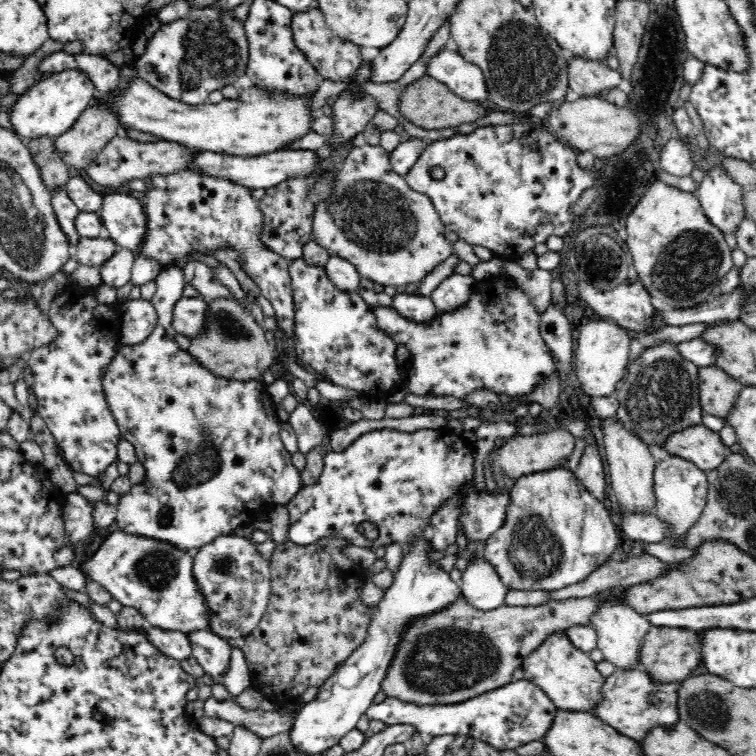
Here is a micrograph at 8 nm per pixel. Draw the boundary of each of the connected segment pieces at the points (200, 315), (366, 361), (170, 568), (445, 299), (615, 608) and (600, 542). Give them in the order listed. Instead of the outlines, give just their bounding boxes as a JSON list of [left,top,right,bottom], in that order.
[[172,297,208,339],[288,257,406,402],[83,531,209,634],[431,272,474,311],[590,587,651,670],[484,466,621,591]]

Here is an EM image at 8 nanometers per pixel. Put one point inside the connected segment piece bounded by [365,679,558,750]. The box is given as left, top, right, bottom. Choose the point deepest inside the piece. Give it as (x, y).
(507, 717)

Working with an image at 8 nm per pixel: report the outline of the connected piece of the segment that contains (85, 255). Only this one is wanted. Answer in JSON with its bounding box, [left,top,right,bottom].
[75,235,117,267]

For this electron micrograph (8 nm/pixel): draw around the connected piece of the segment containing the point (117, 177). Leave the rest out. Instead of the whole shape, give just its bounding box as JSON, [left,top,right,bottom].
[85,134,198,189]

